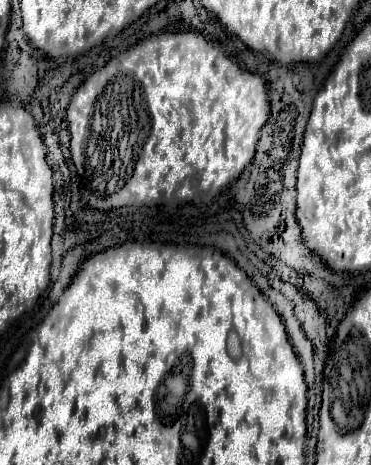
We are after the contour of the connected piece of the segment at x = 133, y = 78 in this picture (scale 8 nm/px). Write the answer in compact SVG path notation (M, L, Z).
M161 31L161 33L153 33L153 35L151 35L151 37L147 37L147 39L143 39L143 41L139 41L139 43L135 43L135 45L133 45L133 47L129 47L129 49L127 49L127 51L125 51L125 53L121 53L121 55L117 55L117 57L115 57L115 59L111 59L111 61L109 61L109 63L107 63L107 65L105 65L105 67L101 67L101 69L99 69L99 71L97 71L97 73L93 73L93 75L91 75L91 77L89 77L89 79L87 79L87 81L85 81L85 83L83 83L83 85L81 85L81 87L79 87L79 89L77 89L77 93L75 93L75 95L73 95L73 99L71 99L71 103L69 103L69 107L67 107L67 123L69 123L69 131L71 131L71 157L73 157L73 163L75 163L75 167L77 167L77 173L79 173L79 179L81 179L81 197L83 197L83 203L87 203L87 205L91 205L91 207L95 207L95 209L101 209L101 211L109 211L109 209L115 209L115 207L129 207L129 205L149 205L149 204L154 204L154 205L159 205L159 207L161 207L161 205L163 205L163 203L172 203L172 199L173 199L173 203L175 203L175 201L189 201L189 203L193 203L193 205L206 205L206 204L197 204L197 199L205 199L205 201L211 201L211 199L215 199L215 197L217 197L217 195L219 195L219 193L221 193L221 191L223 191L223 189L225 189L225 187L227 187L227 185L231 185L231 183L233 183L233 181L235 181L235 179L237 179L237 177L239 177L239 175L241 175L241 173L243 173L243 169L245 169L245 167L247 167L247 165L249 165L249 163L251 163L251 159L253 159L253 155L255 155L255 147L257 147L257 141L259 141L259 131L261 131L261 127L263 127L263 123L267 123L267 115L269 115L269 113L271 113L271 109L269 109L269 103L267 103L267 81L265 81L265 79L263 79L263 77L261 77L261 75L259 75L259 73L251 73L251 71L243 71L243 69L241 69L241 67L239 67L239 63L237 63L237 61L233 61L233 59L231 59L231 57L227 57L227 55L225 55L225 49L223 49L223 47L221 47L221 45L217 45L217 43L213 43L213 41L209 41L209 39L207 39L207 37L205 37L205 35L201 35L201 33L195 33L195 31Z

